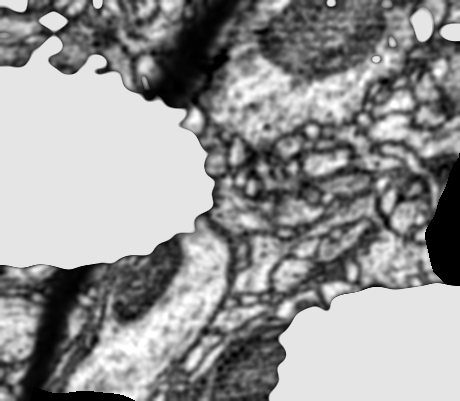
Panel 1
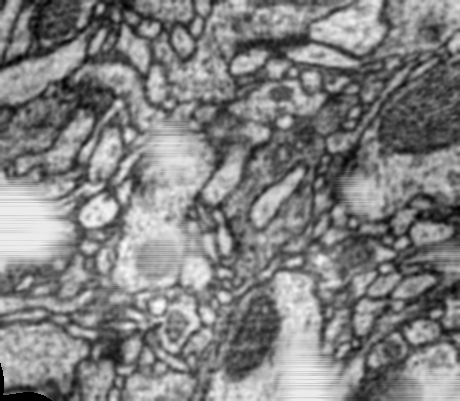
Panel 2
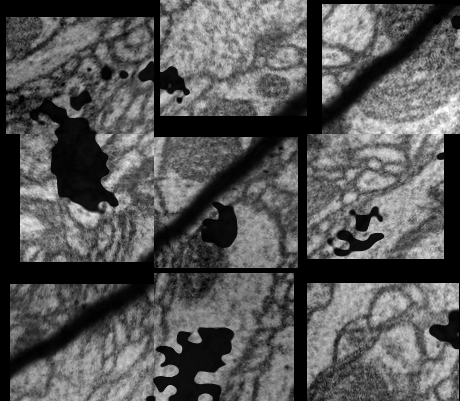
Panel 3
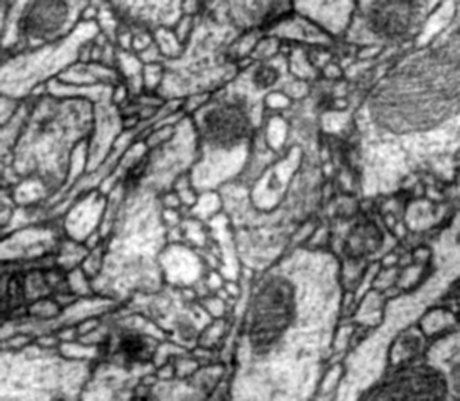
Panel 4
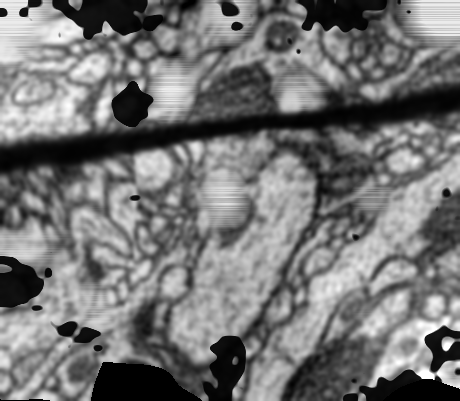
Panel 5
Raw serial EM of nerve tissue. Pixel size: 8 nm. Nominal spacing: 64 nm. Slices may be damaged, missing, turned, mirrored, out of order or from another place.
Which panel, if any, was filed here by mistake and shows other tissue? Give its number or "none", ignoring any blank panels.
none

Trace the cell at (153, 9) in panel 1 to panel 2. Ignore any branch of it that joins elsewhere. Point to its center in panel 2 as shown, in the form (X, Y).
(184, 43)

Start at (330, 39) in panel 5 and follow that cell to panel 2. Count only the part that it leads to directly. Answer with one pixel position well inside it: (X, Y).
(311, 78)

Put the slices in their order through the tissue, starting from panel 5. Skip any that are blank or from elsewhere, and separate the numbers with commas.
5, 3, 4, 2, 1

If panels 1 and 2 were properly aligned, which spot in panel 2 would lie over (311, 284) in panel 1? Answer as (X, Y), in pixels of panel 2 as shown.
(396, 320)

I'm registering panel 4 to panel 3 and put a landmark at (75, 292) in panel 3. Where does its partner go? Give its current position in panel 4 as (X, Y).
(70, 276)

